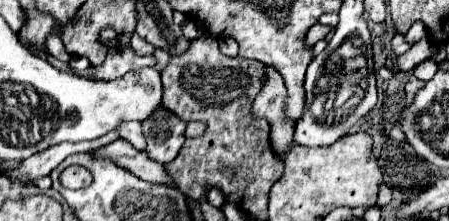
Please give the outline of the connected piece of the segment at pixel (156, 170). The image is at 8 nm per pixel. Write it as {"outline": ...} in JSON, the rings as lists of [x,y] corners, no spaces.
{"outline":[[[117,138],[117,140],[109,142],[107,146],[101,146],[101,148],[93,150],[93,152],[89,152],[89,154],[109,158],[111,162],[115,162],[117,166],[133,172],[141,180],[175,186],[173,180],[165,174],[165,170],[163,170],[163,166],[159,162],[153,162],[151,158],[147,158],[145,152],[133,150],[133,146],[129,146],[129,142],[125,142],[125,138]]]}

